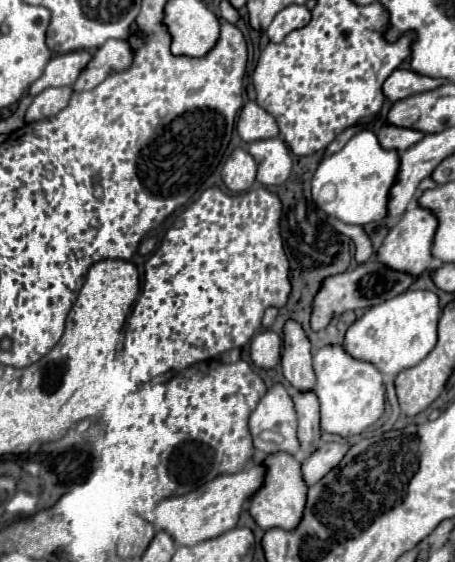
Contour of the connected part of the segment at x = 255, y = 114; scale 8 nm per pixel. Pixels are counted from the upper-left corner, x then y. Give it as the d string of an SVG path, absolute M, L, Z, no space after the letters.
M256 102L244 104L244 108L238 114L236 130L238 130L238 136L246 142L278 136L278 124L274 116L268 114L264 108L260 108Z

